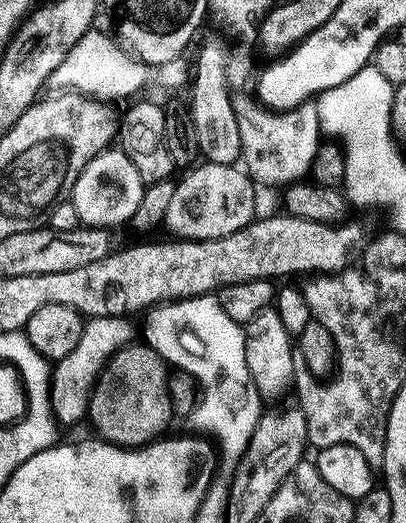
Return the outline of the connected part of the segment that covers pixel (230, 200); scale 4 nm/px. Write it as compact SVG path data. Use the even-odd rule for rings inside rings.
M200 163L185 173L188 174L176 181L174 196L170 199L170 207L166 207L164 216L164 223L174 227L181 238L190 241L216 241L219 237L225 237L252 224L257 216L258 189L239 164Z

